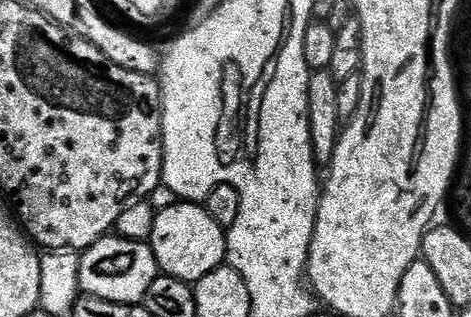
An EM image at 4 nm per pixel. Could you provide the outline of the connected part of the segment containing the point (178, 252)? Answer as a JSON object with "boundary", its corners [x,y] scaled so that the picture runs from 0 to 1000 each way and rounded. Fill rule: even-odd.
{"boundary":[[[393,631],[367,644],[329,672],[314,760],[350,874],[410,896],[480,826],[482,729],[442,681],[435,647]]]}

